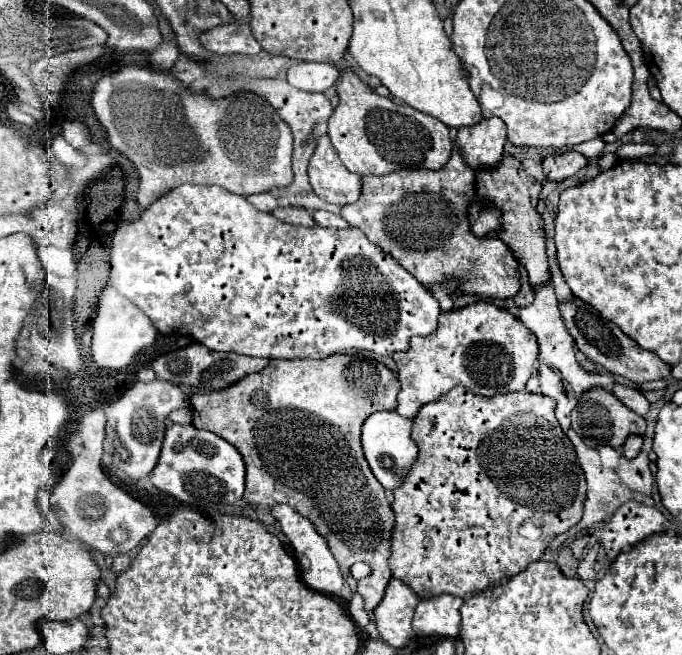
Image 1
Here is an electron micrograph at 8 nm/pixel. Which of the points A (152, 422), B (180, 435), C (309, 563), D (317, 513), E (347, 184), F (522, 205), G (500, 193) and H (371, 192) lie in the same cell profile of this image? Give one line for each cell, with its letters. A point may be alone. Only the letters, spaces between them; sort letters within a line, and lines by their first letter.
A
B
C
D
E
F G
H

